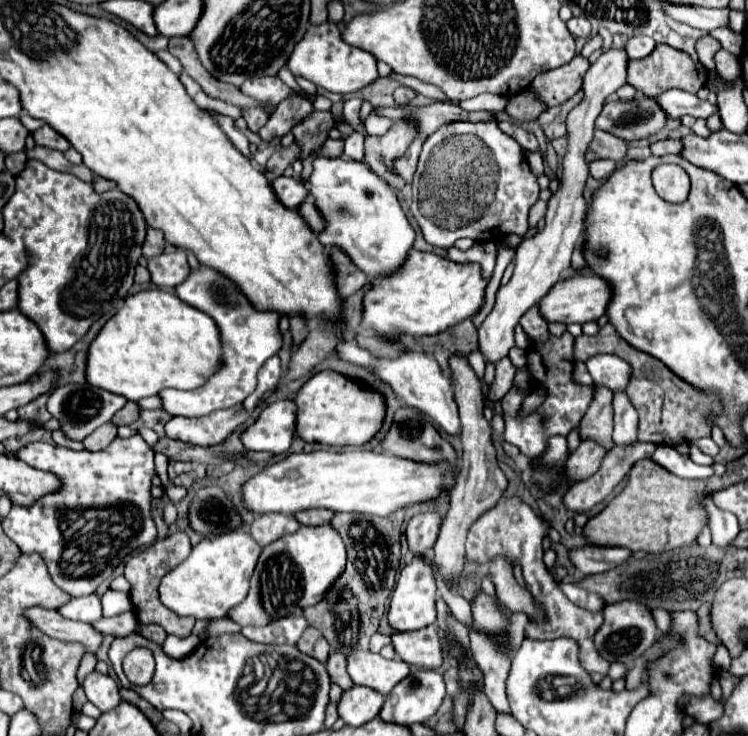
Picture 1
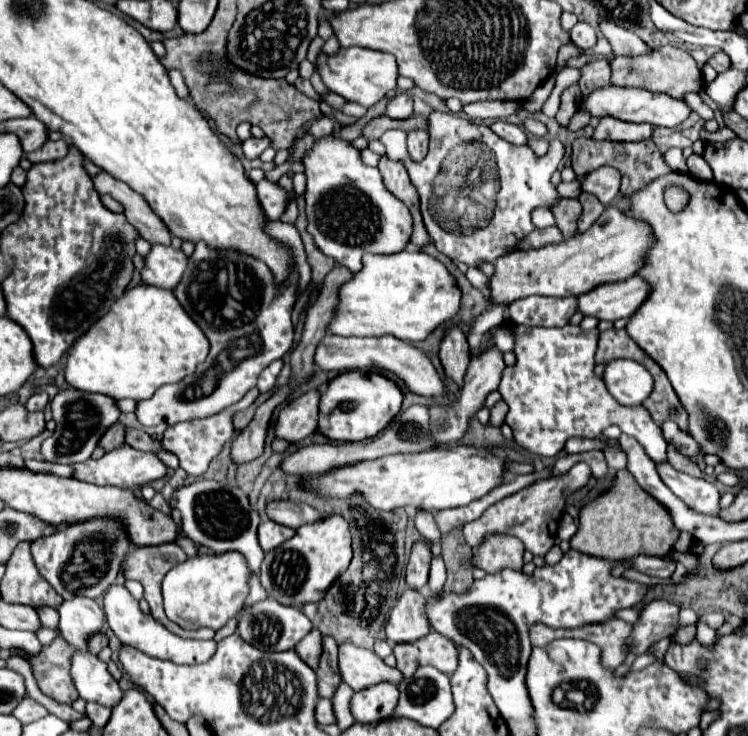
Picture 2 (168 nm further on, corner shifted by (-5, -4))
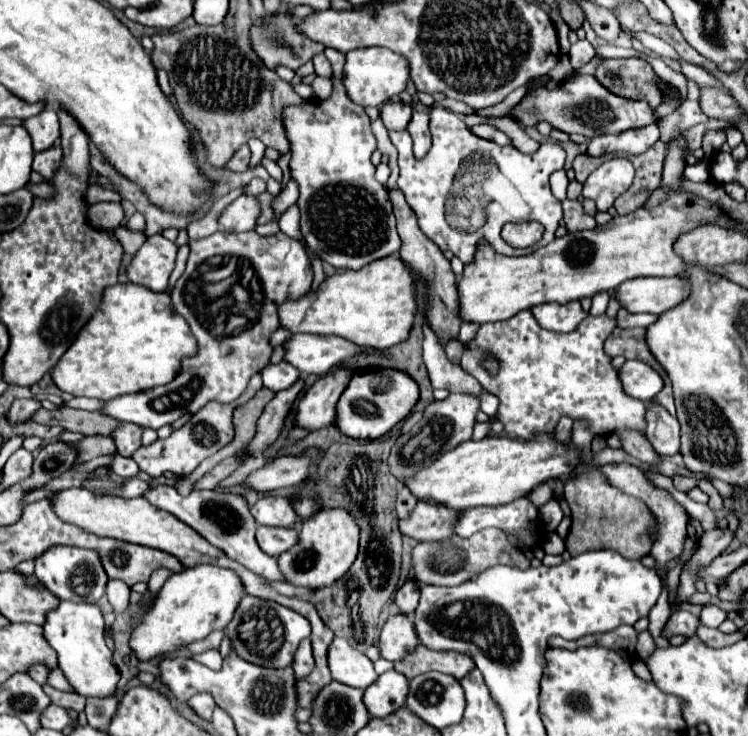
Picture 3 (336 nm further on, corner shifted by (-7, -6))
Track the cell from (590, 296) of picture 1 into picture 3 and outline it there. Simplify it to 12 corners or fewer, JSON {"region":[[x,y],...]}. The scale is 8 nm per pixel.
{"region":[[636,278],[616,288],[628,312],[662,314],[690,296],[684,278]]}

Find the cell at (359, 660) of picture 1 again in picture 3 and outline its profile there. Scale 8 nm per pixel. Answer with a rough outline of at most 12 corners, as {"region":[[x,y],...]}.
{"region":[[332,640],[332,680],[362,690],[378,678],[370,658]]}

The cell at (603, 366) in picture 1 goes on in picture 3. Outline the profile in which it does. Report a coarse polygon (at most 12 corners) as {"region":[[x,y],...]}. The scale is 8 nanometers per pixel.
{"region":[[626,360],[620,380],[628,396],[652,400],[664,386],[642,360]]}

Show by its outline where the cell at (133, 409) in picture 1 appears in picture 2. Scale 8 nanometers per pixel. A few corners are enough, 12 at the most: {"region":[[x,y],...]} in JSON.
{"region":[[116,422],[106,430],[100,444],[112,450],[124,444],[126,428]]}

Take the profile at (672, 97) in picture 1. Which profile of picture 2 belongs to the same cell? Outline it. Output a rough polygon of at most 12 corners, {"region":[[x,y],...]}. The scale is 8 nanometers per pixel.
{"region":[[618,86],[594,90],[592,116],[680,126],[692,112],[680,98]]}

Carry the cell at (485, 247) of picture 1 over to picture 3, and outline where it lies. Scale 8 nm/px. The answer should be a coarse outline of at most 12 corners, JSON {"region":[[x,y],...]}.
{"region":[[576,300],[538,304],[532,314],[542,328],[572,332],[588,316]]}

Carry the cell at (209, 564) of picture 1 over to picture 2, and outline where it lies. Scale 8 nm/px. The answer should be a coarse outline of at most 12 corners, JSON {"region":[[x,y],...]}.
{"region":[[240,552],[196,554],[162,580],[166,616],[220,630],[254,572]]}

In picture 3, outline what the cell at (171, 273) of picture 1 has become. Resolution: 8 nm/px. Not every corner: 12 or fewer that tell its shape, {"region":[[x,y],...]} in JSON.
{"region":[[150,236],[126,266],[128,280],[166,290],[178,246]]}

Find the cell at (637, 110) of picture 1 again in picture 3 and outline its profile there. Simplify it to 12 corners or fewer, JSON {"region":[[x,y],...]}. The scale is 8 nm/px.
{"region":[[648,124],[588,142],[588,156],[644,154],[658,140]]}

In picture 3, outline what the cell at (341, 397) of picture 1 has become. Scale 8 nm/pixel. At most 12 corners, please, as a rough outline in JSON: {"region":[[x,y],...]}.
{"region":[[402,370],[356,372],[338,400],[338,428],[380,438],[420,398]]}

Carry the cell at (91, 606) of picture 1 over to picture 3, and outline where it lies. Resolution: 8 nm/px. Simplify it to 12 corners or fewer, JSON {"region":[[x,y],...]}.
{"region":[[60,602],[44,638],[82,696],[120,680],[96,604]]}

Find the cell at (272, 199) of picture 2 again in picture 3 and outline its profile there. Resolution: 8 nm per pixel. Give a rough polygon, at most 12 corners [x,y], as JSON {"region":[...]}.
{"region":[[240,196],[220,214],[222,232],[256,228],[260,206]]}

